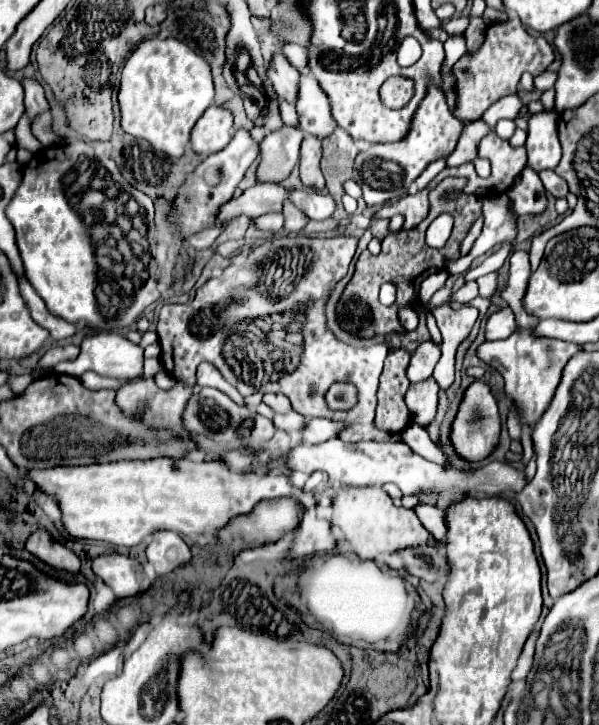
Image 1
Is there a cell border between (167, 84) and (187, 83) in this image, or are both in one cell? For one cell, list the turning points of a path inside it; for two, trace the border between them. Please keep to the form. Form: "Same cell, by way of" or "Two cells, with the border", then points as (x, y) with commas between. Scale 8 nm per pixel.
Same cell, by way of (168, 83)

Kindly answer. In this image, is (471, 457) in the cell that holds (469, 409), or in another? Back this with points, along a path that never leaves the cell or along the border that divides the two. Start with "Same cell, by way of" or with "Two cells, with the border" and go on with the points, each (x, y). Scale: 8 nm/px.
Same cell, by way of (461, 428)

